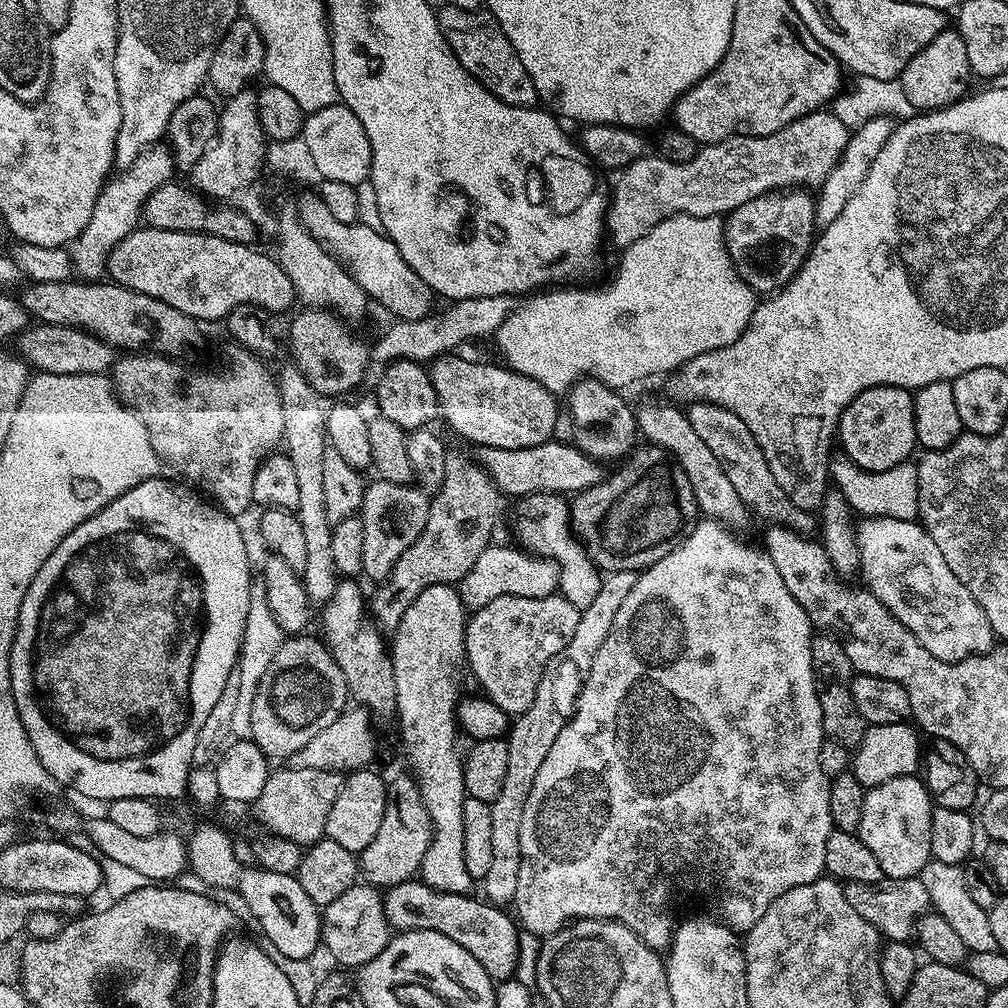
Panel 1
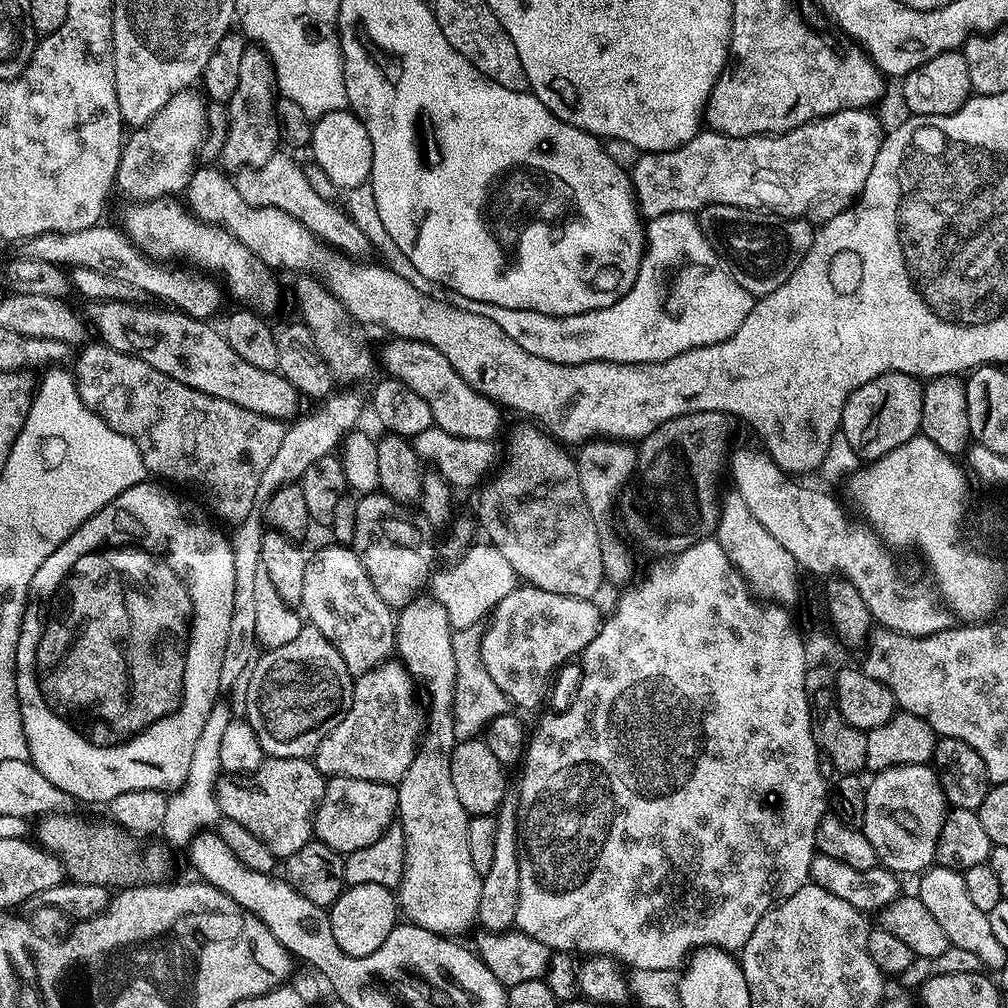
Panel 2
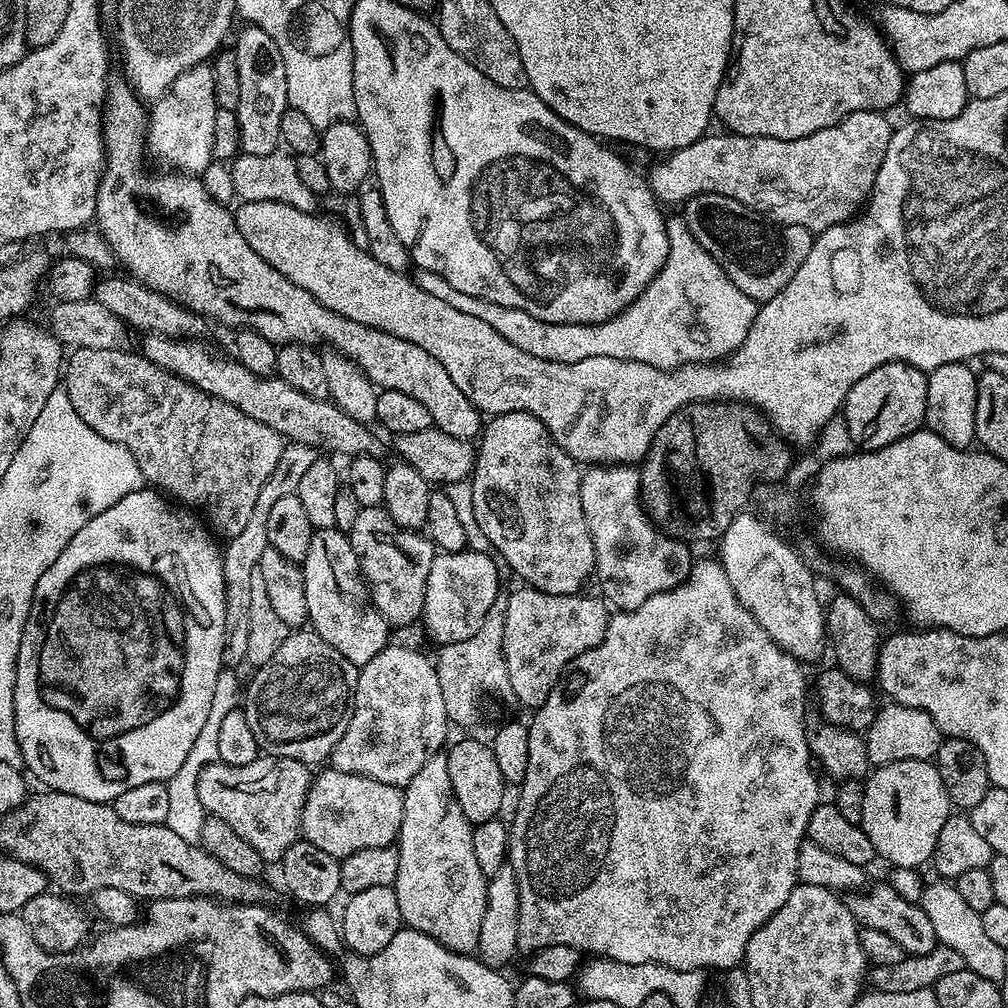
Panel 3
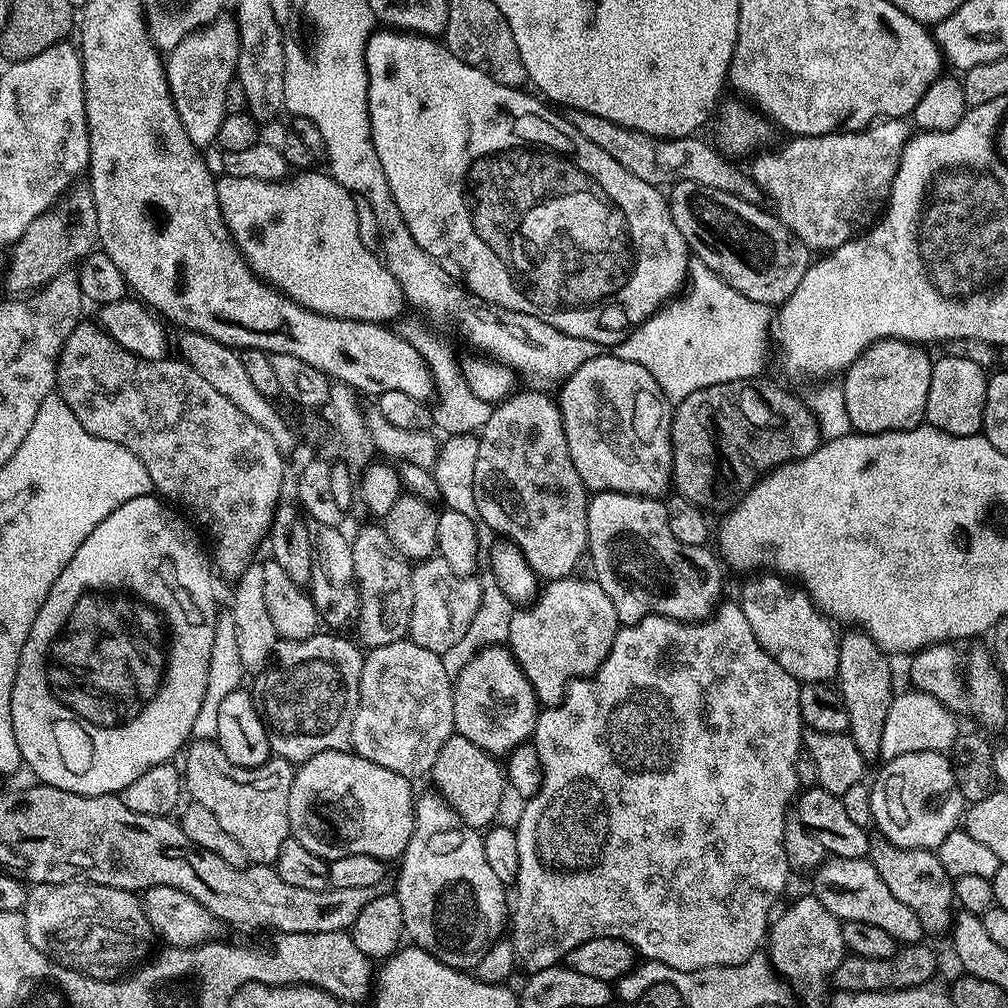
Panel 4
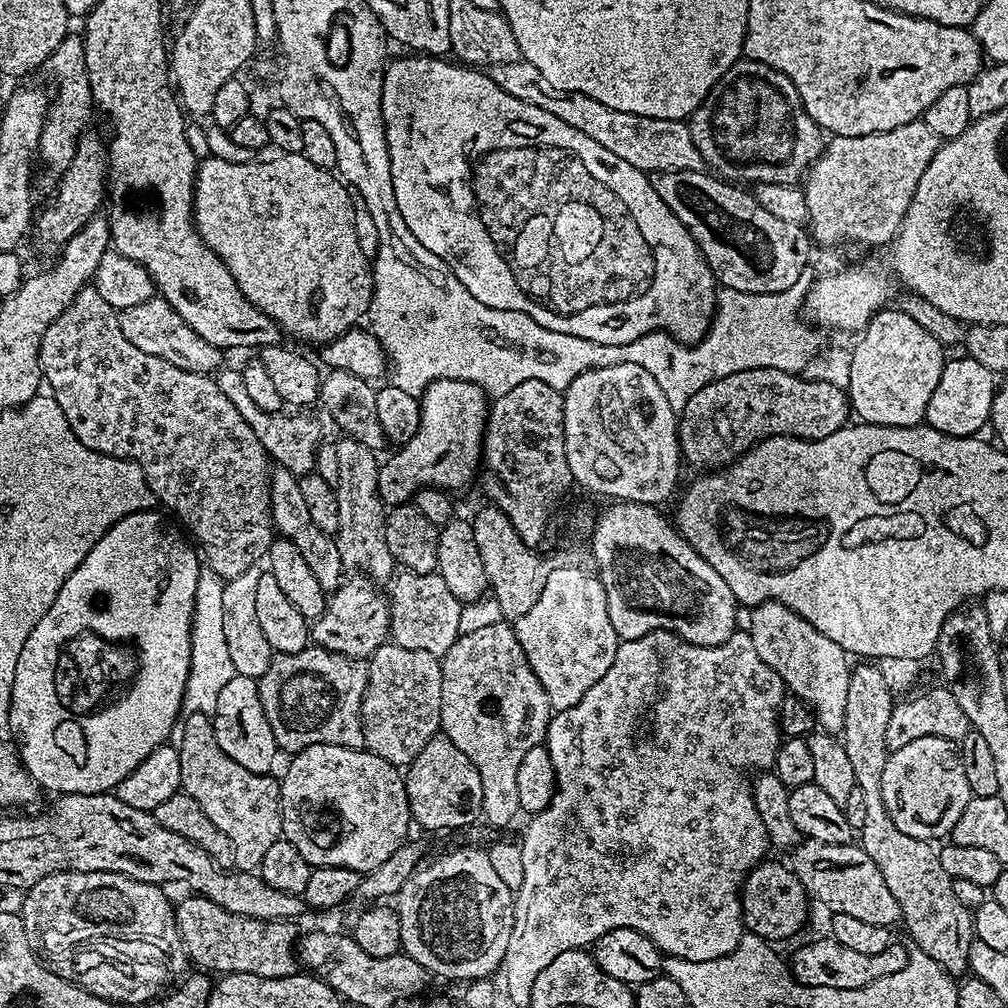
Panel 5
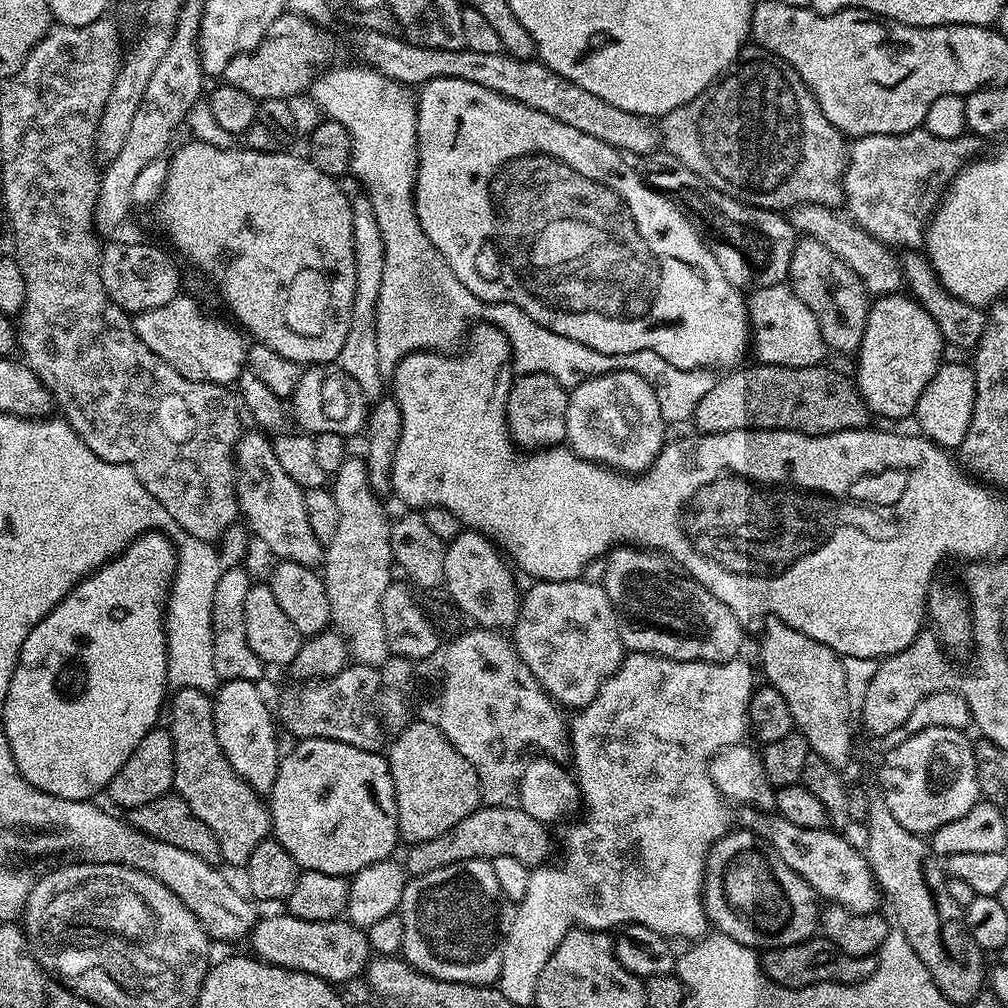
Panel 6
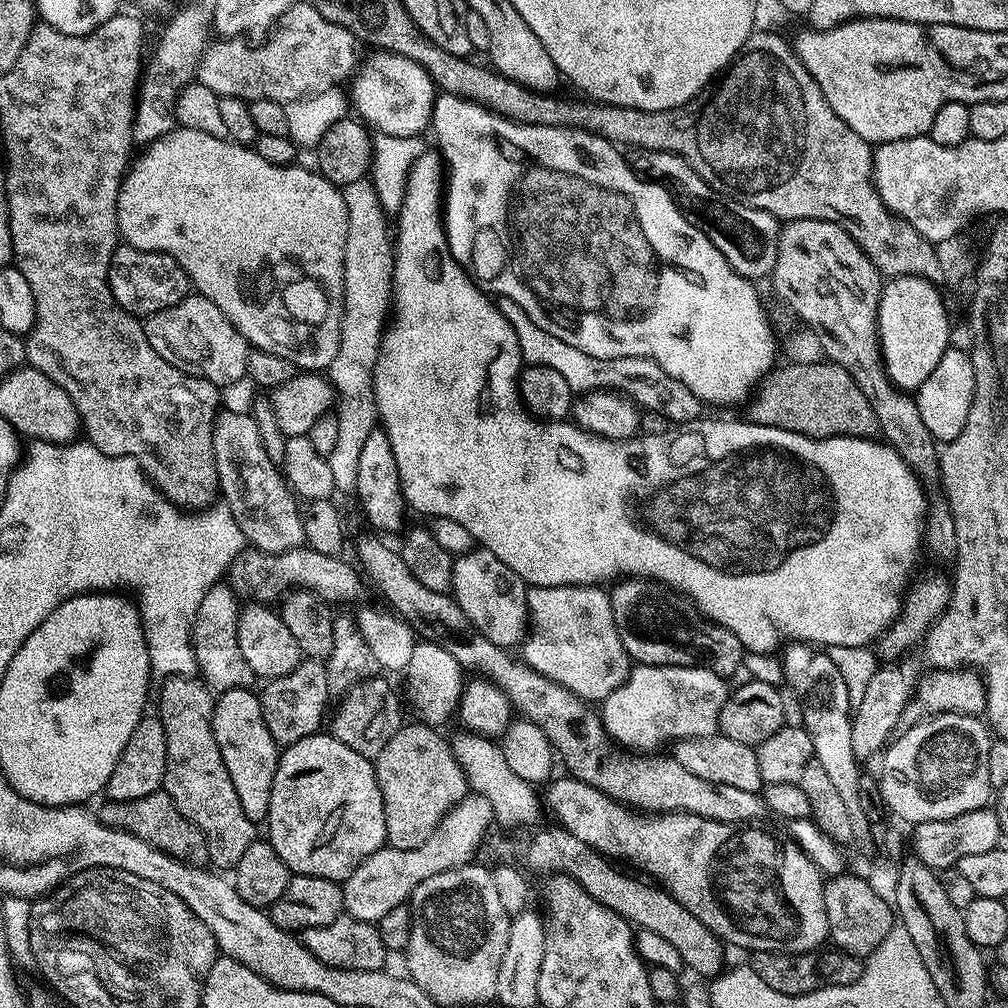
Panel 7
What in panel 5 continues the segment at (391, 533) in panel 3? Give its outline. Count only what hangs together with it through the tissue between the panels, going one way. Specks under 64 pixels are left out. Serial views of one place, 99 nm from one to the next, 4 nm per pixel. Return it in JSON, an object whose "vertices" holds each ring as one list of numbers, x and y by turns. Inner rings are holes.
{"vertices":[[352,574,328,596,328,605,317,620,311,621,310,640,315,647,340,652,355,660,371,657,379,647,389,643,392,609,387,595,379,592,371,576]]}

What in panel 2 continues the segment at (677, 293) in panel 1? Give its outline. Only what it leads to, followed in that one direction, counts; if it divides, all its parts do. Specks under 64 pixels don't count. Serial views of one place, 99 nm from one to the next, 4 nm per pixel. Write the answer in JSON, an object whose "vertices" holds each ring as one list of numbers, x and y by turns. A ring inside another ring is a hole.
{"vertices":[[671,212,647,221,644,256,640,259,636,281,625,296,614,302,614,306,573,316,547,316,534,310,510,310,477,300,471,301,470,307,474,314,482,314,482,318,495,322,506,333,506,338,514,338,526,354,546,358,555,364,590,364,600,360,610,364,653,364,674,358,686,350,726,342,738,326,746,322,746,314,750,314,753,303,753,296,740,285,721,253,704,235,699,219,691,212]]}

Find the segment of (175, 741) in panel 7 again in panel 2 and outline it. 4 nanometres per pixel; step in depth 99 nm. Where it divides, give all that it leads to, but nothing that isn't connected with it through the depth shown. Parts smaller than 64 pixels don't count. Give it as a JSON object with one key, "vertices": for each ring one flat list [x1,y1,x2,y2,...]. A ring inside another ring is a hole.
{"vertices":[[272,764,272,768,264,772,264,776,253,772,243,782,232,778,219,779,216,784,216,798,223,819,246,826,246,830,266,841,273,857,287,858,302,850,302,846,313,839,317,804,324,786,325,781,318,769,308,772,308,767,292,768,292,772,288,772,288,768,284,768,284,772,276,772,276,764],[272,776,284,776,284,784,280,784,280,780,272,780],[244,782,245,784,240,784],[284,792,288,792,288,796,284,796]]}

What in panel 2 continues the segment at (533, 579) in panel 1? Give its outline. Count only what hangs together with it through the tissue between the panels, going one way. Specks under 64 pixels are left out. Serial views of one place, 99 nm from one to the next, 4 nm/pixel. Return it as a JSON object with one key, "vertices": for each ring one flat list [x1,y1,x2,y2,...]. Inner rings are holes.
{"vertices":[[489,542,469,545,460,559,449,570,444,570,431,577,431,595,440,601,450,618,455,631,465,632,477,627,496,608,498,602,506,598,518,586,517,574,512,564,505,559,500,550]]}

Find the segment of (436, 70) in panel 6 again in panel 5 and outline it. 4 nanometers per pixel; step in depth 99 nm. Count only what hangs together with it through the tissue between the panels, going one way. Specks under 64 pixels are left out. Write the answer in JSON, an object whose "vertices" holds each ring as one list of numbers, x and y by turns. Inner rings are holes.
{"vertices":[[523,58,489,68,487,73,498,87,506,90,506,94,511,94,522,102,530,102,530,106,538,106,538,110,554,114,554,118,562,118,566,126,582,130,586,138,594,138,598,146,606,146,610,154,618,154,618,158,630,162,630,166,634,166,639,172,655,174,678,170,705,171,702,154,698,154,688,125,683,120,626,114,622,110,610,110,610,106,602,106,602,102,594,102,594,98,581,92,558,92,550,86,550,82,546,82,546,78,542,78,542,70,538,70,538,66]]}

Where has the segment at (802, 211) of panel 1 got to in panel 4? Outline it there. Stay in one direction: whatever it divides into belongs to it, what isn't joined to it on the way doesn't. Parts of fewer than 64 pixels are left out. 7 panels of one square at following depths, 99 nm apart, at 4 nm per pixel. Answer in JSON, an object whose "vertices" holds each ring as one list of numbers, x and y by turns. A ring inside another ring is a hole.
{"vertices":[[689,180,671,185,667,202,691,255,710,266,734,290,769,306,783,304,798,290,810,263,810,250,779,216,763,212,759,203]]}

